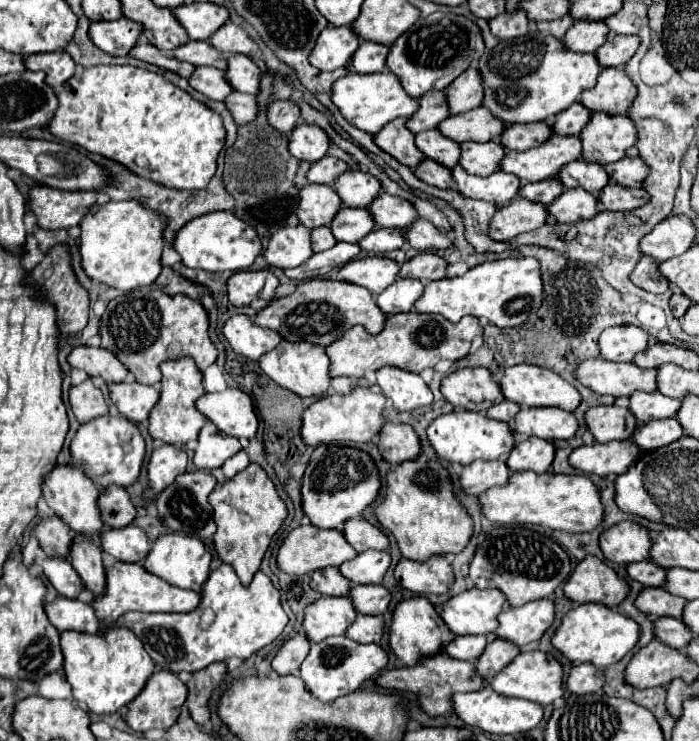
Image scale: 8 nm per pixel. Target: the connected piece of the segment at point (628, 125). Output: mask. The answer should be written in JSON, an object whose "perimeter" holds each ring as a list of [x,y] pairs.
{"perimeter":[[[594,113],[582,135],[582,159],[594,163],[614,163],[638,141],[638,129],[628,115]]]}

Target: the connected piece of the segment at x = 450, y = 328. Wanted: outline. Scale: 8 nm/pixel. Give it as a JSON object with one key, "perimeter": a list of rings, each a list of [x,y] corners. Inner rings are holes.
{"perimeter":[[[396,313],[390,315],[386,327],[378,335],[366,333],[362,325],[346,331],[338,343],[332,343],[326,351],[330,355],[330,377],[348,375],[348,377],[364,377],[368,369],[378,371],[384,365],[394,365],[412,373],[420,373],[428,367],[434,367],[442,359],[458,361],[468,355],[470,343],[474,337],[482,335],[484,329],[480,321],[472,315],[462,317],[458,323],[450,323],[442,315],[426,315],[426,313]]]}

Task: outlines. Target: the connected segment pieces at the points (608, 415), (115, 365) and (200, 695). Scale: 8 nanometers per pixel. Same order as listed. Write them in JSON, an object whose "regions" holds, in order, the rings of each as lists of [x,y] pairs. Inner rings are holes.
{"regions":[[[[598,405],[588,409],[586,423],[598,443],[630,439],[636,429],[636,417],[632,411],[618,405]]],[[[74,347],[74,351],[68,355],[68,363],[72,367],[84,369],[90,377],[102,377],[104,381],[126,381],[128,369],[106,349],[102,347]]],[[[218,661],[214,665],[204,667],[202,671],[196,671],[192,675],[192,679],[188,681],[188,699],[186,699],[186,707],[190,709],[190,715],[194,721],[198,721],[200,725],[204,725],[210,719],[208,713],[208,703],[210,697],[214,693],[216,687],[220,687],[226,679],[226,663]]]]}

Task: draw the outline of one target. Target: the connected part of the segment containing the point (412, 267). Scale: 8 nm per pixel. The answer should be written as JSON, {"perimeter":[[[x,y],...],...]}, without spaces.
{"perimeter":[[[418,253],[416,257],[402,265],[400,277],[412,277],[426,283],[446,277],[446,267],[448,267],[446,259],[440,257],[438,253]]]}

